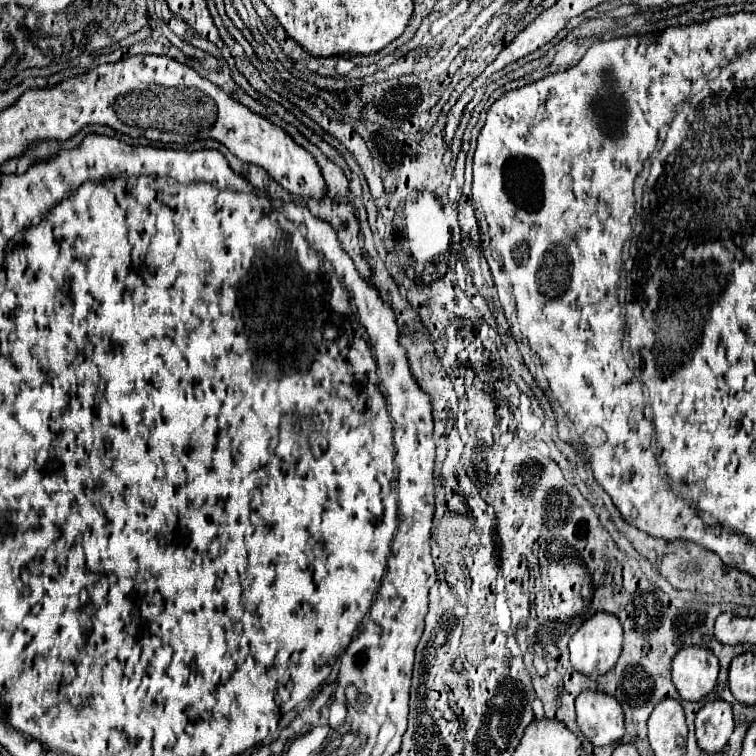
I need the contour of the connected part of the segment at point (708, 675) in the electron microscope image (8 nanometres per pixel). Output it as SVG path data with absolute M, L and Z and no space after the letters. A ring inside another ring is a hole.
M685 646L673 656L671 676L683 700L695 702L705 698L715 688L717 674L719 662L707 648Z

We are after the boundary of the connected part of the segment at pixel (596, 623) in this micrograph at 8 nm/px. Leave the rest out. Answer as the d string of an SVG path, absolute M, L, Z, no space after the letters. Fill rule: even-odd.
M595 612L581 624L581 628L569 640L571 664L577 668L577 672L585 676L601 676L617 664L621 654L621 642L623 642L623 626L617 620L617 616L609 612Z

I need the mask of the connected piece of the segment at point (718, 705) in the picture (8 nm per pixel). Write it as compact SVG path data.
M711 700L695 716L695 736L699 746L715 754L723 750L733 734L733 708L725 700Z

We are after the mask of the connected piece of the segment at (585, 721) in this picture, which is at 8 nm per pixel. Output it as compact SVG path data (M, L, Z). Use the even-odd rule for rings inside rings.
M583 690L575 700L577 726L595 746L617 744L625 734L623 710L617 700L599 690Z

